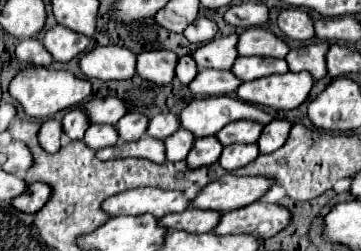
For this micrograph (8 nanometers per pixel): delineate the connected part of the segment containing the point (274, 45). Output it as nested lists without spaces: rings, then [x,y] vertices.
[[[254,26],[250,30],[244,30],[238,40],[238,54],[240,56],[272,56],[272,58],[284,58],[290,52],[290,46],[268,32],[266,28]]]

